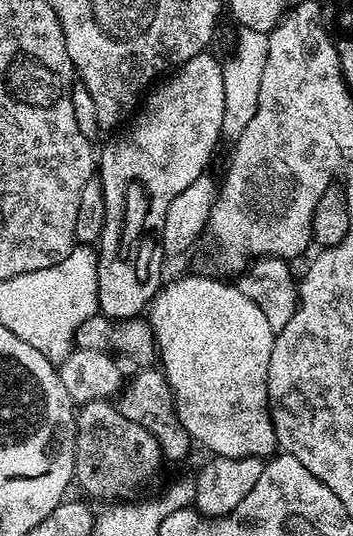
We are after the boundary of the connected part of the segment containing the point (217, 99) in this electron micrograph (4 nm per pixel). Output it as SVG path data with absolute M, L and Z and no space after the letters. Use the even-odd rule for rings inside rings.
M210 52L192 56L162 80L167 82L159 81L149 91L150 99L148 94L133 115L134 123L132 118L127 130L97 155L96 174L102 181L105 205L102 235L96 243L98 297L101 313L111 319L139 317L164 285L162 229L168 204L192 180L207 173L206 165L222 138L222 67Z

